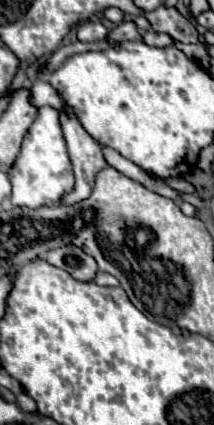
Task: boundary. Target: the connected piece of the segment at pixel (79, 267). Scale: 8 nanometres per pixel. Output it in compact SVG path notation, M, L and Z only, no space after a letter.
M72 245L48 251L46 261L54 267L68 271L78 281L92 281L98 271L96 261L90 255L86 255L80 247L72 247Z

